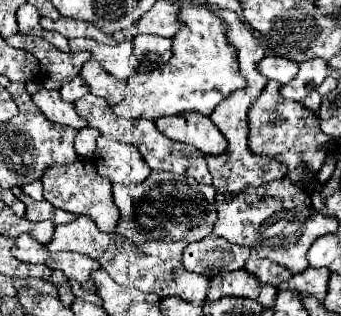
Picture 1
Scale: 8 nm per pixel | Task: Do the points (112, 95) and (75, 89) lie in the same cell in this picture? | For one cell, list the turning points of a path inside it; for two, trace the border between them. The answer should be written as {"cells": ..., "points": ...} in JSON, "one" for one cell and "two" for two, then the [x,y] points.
{"cells":"two","points":[[79,75],[83,78],[83,81],[87,83],[90,92]]}

